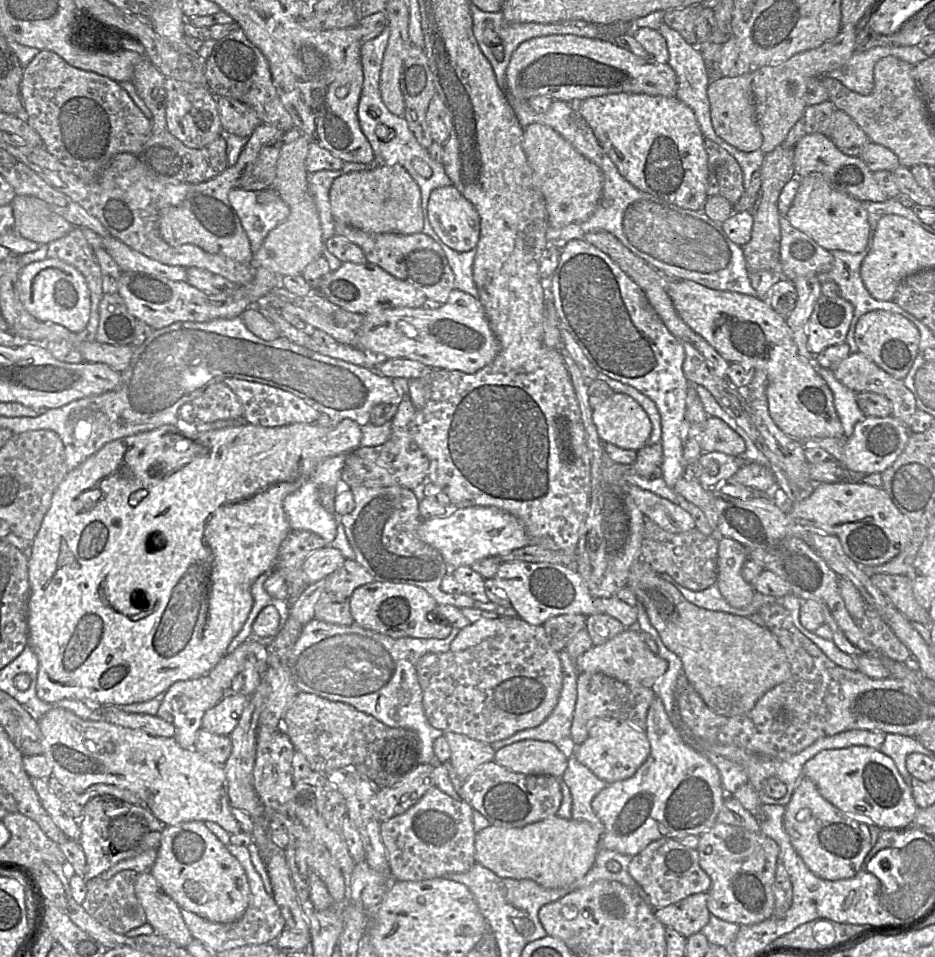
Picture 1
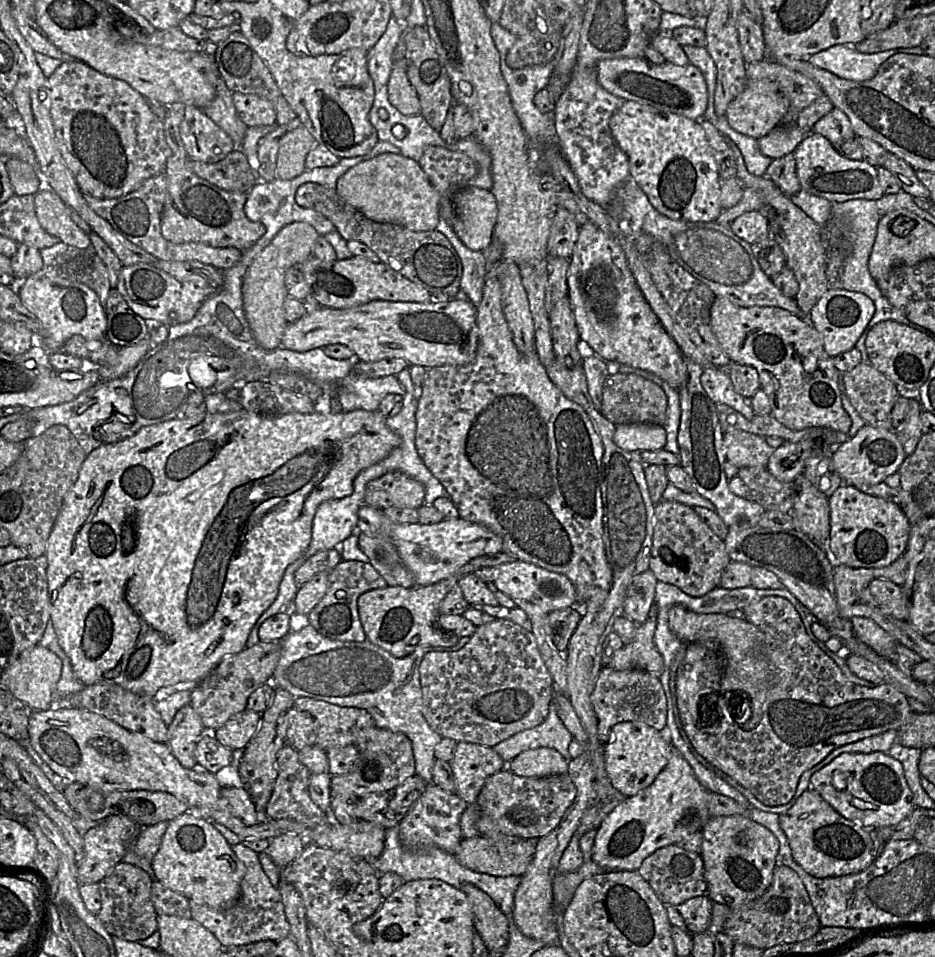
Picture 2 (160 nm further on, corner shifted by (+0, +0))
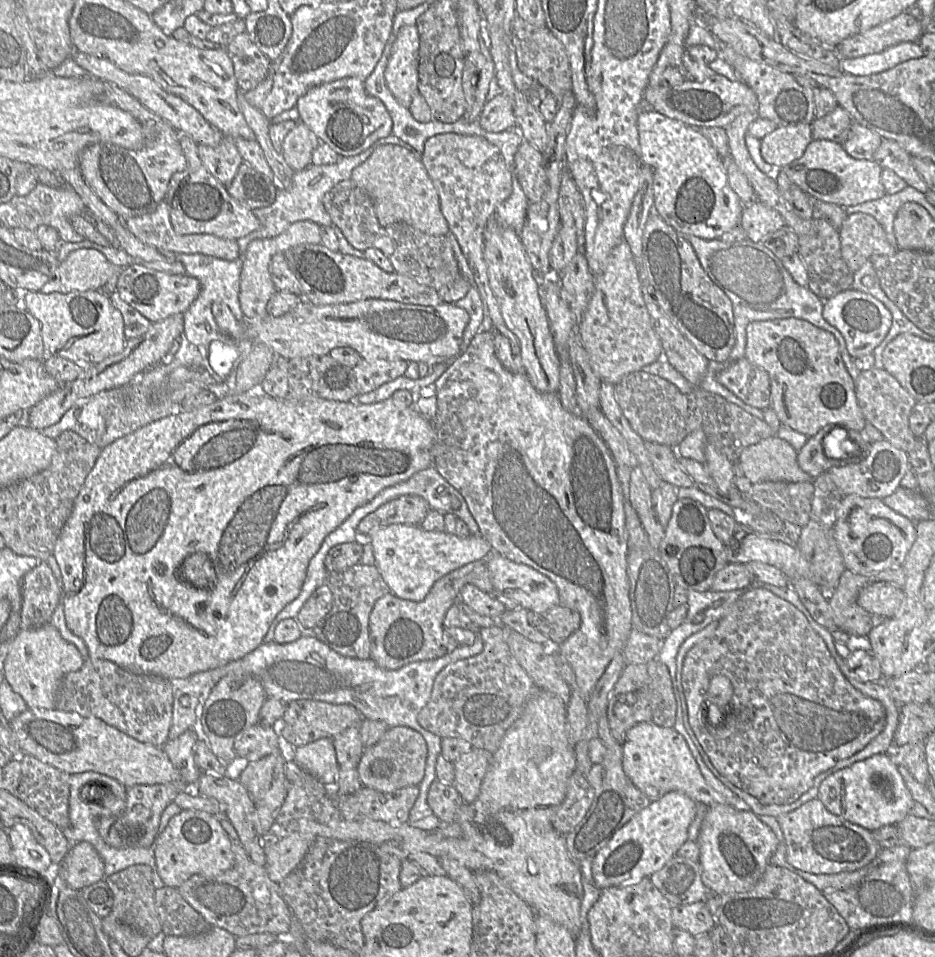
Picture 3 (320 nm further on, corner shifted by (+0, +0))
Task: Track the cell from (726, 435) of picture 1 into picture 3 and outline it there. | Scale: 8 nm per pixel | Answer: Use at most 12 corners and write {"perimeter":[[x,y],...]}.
{"perimeter":[[772,435],[737,462],[752,483],[812,481],[787,441]]}

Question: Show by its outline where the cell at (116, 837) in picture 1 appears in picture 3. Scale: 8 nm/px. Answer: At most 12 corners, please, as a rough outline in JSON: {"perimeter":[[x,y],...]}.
{"perimeter":[[86,841],[72,844],[62,861],[78,891],[105,879],[105,866]]}

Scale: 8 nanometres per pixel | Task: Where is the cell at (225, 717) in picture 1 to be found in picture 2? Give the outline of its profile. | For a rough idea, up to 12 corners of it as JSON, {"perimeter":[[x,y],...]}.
{"perimeter":[[247,708],[212,734],[241,753],[257,732],[261,714]]}

